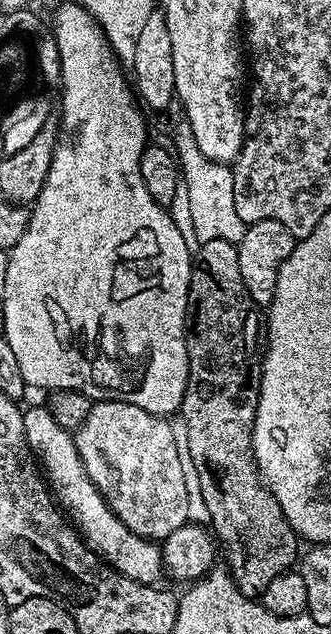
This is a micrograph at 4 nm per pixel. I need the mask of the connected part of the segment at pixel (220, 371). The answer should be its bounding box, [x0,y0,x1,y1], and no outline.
[179,240,299,599]

